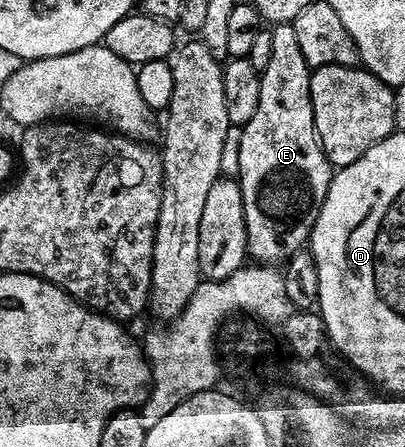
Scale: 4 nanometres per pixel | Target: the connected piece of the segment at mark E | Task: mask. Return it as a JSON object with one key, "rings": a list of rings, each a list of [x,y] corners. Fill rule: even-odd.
{"rings":[[[291,23],[277,24],[271,29],[271,33],[270,63],[260,74],[258,110],[254,110],[254,118],[250,118],[250,122],[241,127],[241,144],[238,146],[238,183],[242,190],[248,256],[265,266],[276,266],[287,261],[288,257],[301,251],[309,243],[312,224],[320,212],[334,175],[334,166],[325,158],[320,139],[316,137],[310,102],[312,72],[306,58],[302,58],[298,34],[294,34]]]}

